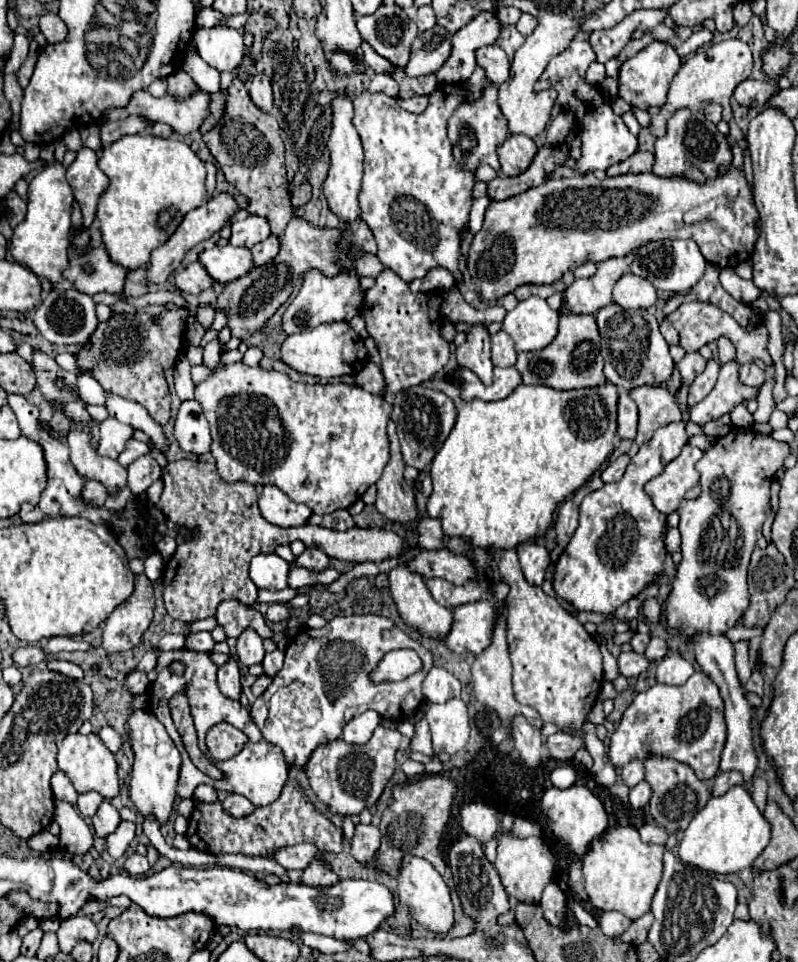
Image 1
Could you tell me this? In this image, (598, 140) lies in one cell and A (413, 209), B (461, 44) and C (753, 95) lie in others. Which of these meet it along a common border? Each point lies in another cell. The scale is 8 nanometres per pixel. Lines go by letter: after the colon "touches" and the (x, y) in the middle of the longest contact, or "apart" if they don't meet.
A: apart
B: apart
C: apart

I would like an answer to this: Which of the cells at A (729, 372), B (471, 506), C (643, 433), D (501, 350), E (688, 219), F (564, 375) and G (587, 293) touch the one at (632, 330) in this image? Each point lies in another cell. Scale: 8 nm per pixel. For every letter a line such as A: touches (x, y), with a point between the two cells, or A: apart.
A: apart
B: touches (612, 384)
C: touches (647, 385)
D: apart
E: apart
F: touches (600, 347)
G: touches (602, 307)

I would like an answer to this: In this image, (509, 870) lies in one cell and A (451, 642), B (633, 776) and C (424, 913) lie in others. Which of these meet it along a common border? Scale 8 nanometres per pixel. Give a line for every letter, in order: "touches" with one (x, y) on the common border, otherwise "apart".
A: apart
B: apart
C: apart

